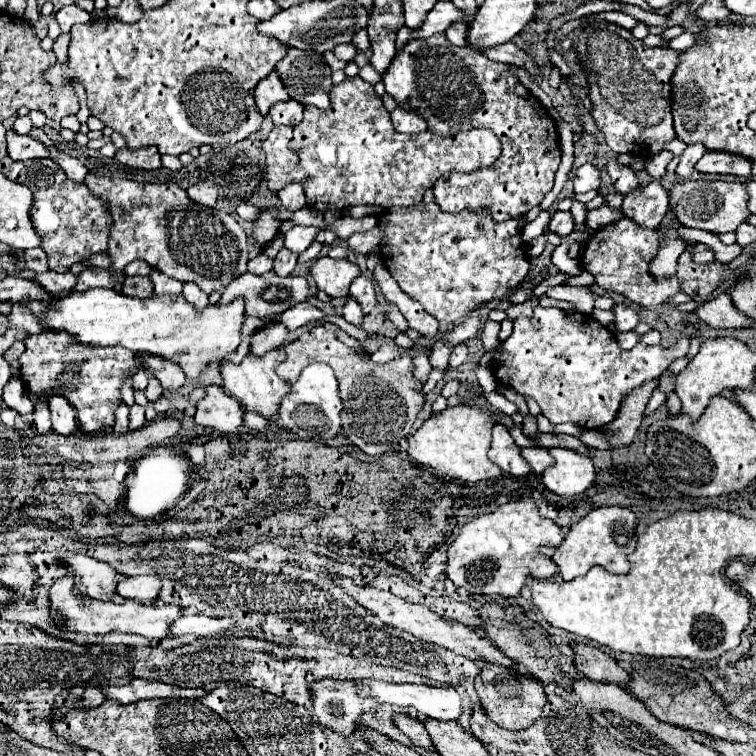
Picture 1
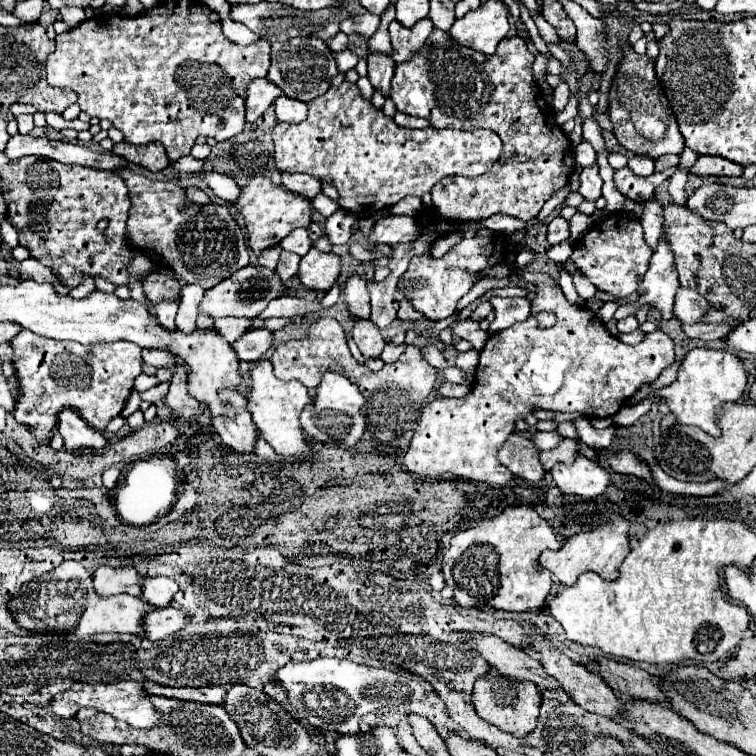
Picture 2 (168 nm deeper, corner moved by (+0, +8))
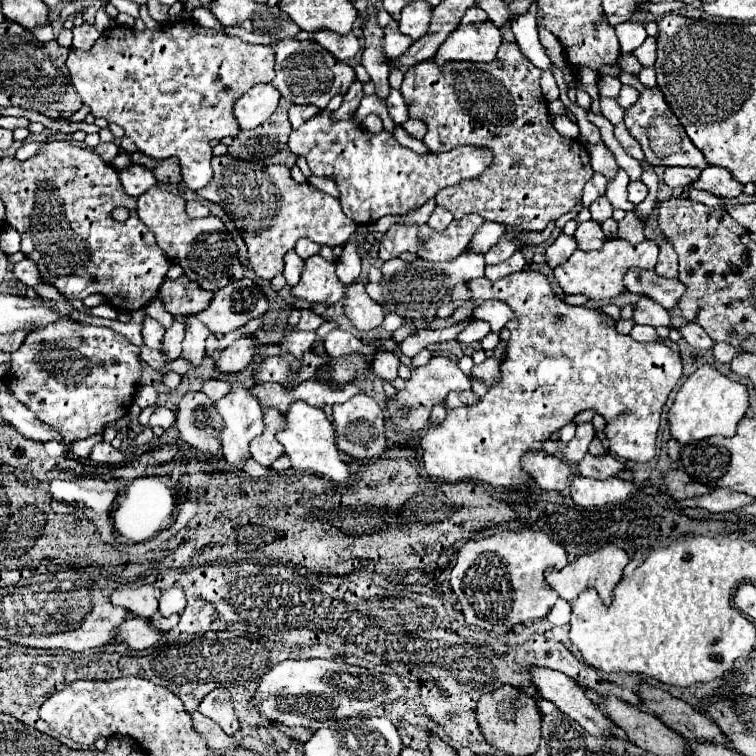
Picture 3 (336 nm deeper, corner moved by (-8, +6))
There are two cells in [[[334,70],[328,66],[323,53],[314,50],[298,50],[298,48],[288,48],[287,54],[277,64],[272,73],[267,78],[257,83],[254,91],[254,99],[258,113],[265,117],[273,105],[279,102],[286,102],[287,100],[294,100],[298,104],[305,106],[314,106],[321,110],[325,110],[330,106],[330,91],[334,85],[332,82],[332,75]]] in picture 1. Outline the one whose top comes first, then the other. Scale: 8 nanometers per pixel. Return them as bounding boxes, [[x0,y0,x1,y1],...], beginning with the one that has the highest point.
[[275,48,334,110],[254,69,290,117]]

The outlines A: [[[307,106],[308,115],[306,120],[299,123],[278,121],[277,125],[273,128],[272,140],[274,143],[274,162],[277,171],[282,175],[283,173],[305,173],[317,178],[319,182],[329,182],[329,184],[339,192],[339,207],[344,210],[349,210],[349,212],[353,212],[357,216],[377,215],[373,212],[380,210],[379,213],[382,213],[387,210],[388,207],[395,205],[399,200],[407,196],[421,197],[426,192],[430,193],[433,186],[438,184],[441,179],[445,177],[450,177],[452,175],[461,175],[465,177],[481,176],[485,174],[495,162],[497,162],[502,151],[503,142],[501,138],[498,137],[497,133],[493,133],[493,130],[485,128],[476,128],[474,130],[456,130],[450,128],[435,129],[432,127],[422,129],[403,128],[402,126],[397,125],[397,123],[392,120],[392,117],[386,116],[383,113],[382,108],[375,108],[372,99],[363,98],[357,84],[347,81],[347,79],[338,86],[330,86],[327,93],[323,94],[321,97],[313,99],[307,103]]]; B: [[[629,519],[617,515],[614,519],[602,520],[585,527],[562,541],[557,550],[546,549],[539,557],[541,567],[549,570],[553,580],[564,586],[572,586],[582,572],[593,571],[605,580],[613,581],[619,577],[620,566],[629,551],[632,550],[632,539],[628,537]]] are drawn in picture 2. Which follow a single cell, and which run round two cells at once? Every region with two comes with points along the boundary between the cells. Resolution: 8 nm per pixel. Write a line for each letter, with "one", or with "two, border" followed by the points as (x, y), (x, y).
A: one
B: one

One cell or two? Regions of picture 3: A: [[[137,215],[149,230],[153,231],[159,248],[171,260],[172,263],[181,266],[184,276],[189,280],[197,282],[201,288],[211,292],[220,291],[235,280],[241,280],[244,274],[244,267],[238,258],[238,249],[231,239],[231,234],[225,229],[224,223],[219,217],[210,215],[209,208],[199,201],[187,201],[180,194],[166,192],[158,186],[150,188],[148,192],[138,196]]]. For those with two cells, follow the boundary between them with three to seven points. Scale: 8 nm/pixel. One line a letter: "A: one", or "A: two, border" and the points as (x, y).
A: two, border (186, 202), (184, 204), (184, 211), (190, 217), (198, 218), (210, 215)

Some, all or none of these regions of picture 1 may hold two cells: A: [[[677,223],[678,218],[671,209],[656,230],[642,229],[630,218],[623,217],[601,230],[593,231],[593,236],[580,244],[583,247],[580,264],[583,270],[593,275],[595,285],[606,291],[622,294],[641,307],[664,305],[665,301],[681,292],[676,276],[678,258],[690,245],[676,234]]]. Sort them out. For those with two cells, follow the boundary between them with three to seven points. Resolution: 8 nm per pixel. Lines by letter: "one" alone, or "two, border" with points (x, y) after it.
A: two, border (656, 228), (659, 246), (648, 264), (648, 272), (658, 279), (675, 275)

